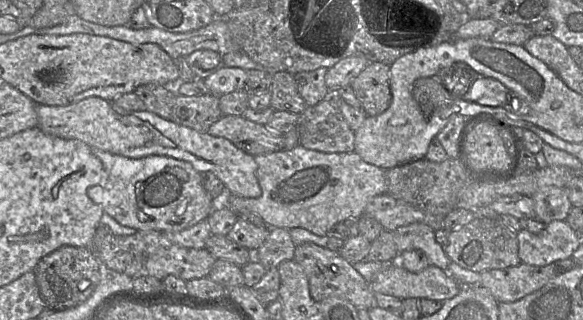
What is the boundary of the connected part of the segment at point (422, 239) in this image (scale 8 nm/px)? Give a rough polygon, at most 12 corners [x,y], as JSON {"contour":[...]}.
{"contour":[[428,225],[392,231],[399,253],[422,251],[445,271],[452,262]]}

